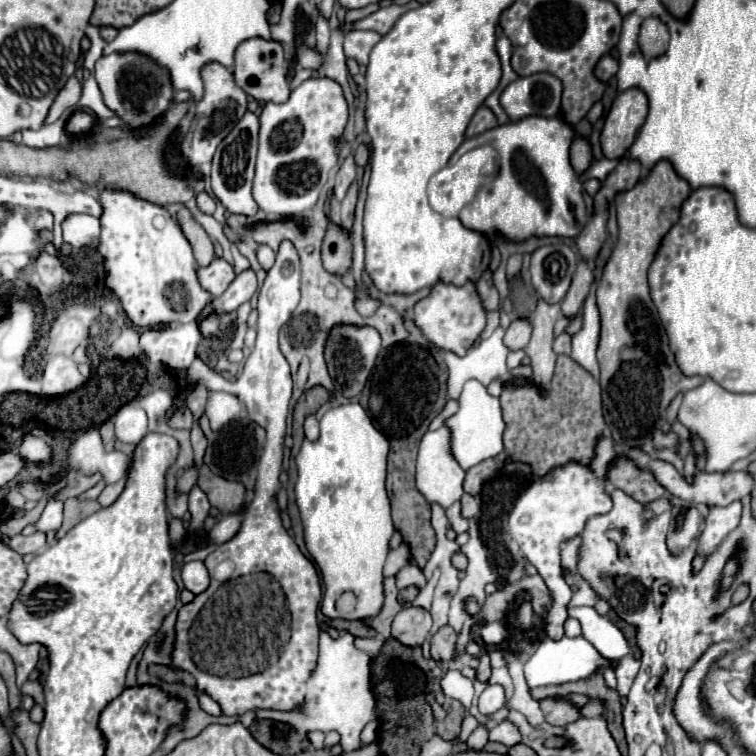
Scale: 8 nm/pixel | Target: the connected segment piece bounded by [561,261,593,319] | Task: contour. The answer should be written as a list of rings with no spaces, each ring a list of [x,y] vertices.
[[[579,261],[579,267],[573,275],[573,283],[565,295],[565,299],[561,301],[561,315],[567,317],[567,319],[573,319],[583,303],[585,303],[585,297],[591,289],[591,283],[593,283],[593,273],[591,273],[591,267],[587,261]]]

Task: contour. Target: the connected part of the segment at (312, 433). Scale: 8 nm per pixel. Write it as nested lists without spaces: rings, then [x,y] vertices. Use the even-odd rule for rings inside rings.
[[[307,415],[305,423],[303,423],[303,429],[305,429],[305,437],[307,439],[317,439],[317,435],[319,435],[319,421],[315,419],[315,415]]]

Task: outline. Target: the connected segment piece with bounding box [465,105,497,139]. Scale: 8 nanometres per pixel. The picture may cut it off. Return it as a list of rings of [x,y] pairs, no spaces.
[[[479,107],[477,109],[477,113],[473,115],[473,119],[471,119],[471,123],[469,123],[469,127],[467,127],[467,133],[465,133],[465,137],[469,139],[469,137],[475,137],[475,135],[481,135],[483,131],[489,131],[489,129],[493,129],[497,125],[497,119],[495,119],[495,115],[493,115],[493,111],[489,109],[489,107]]]

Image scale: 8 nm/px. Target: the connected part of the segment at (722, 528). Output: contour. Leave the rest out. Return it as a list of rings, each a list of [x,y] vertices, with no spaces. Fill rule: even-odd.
[[[733,501],[727,507],[709,507],[705,515],[705,529],[697,537],[697,557],[693,561],[695,569],[701,569],[705,555],[709,555],[721,539],[739,525],[741,519],[741,501]]]

